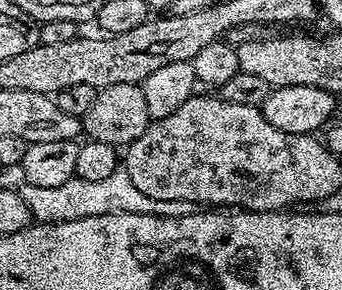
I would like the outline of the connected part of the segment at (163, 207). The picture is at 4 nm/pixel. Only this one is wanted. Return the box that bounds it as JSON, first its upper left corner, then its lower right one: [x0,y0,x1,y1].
[21,170,197,224]

